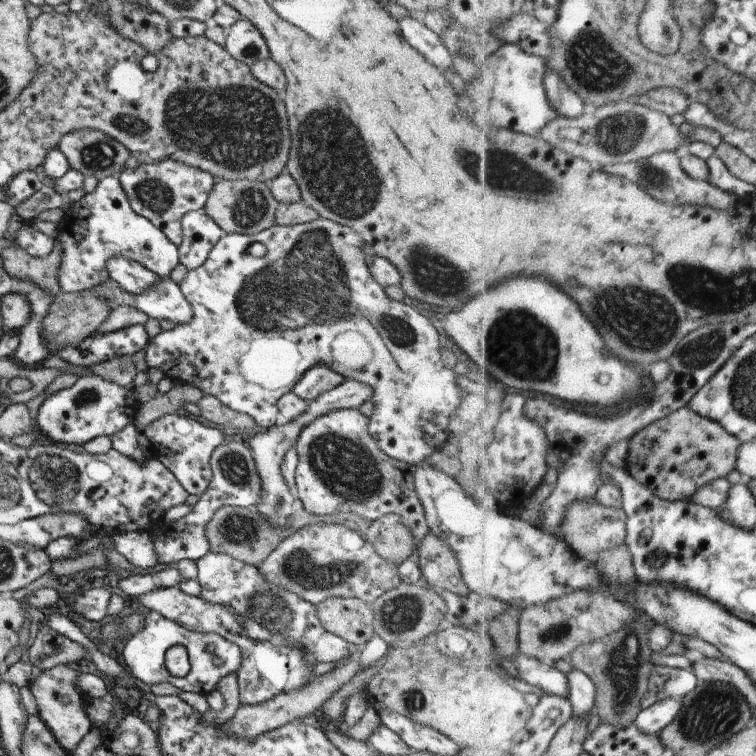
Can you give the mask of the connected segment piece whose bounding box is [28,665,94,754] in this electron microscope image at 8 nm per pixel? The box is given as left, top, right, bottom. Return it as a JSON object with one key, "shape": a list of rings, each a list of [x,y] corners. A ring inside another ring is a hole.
{"shape":[[[56,665],[42,672],[28,685],[36,699],[37,715],[47,724],[54,738],[64,750],[72,754],[84,736],[94,727],[94,723],[85,711],[84,696],[77,689],[80,672],[70,665]]]}

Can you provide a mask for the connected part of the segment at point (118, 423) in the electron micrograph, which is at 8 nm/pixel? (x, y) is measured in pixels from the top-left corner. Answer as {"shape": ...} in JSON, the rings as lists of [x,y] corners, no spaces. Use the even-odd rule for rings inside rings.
{"shape":[[[94,374],[77,378],[71,387],[46,397],[34,422],[36,432],[42,438],[76,446],[84,446],[96,437],[111,437],[133,422],[139,404],[131,396],[133,390]]]}

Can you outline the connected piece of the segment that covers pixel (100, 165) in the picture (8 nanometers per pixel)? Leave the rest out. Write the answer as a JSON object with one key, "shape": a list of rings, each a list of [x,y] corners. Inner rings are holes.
{"shape":[[[80,129],[65,134],[57,146],[68,159],[72,169],[80,171],[85,177],[95,176],[98,180],[104,177],[118,176],[130,152],[120,141],[108,136],[98,129]]]}

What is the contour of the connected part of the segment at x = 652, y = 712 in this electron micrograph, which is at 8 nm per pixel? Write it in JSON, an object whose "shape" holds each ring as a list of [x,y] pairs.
{"shape":[[[676,697],[665,698],[650,708],[642,710],[636,723],[648,734],[661,735],[665,728],[668,728],[682,712],[684,699]]]}

